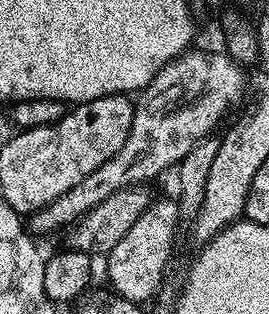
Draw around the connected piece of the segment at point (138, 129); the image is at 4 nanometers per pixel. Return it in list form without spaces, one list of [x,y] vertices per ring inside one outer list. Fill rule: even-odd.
[[[186,51],[164,67],[152,81],[139,92],[135,100],[132,128],[129,130],[128,139],[111,158],[84,177],[83,181],[74,185],[67,193],[61,194],[56,201],[33,212],[27,220],[27,228],[31,234],[42,235],[50,233],[62,225],[71,226],[77,219],[82,218],[87,212],[110,197],[120,189],[137,186],[151,182],[150,179],[158,176],[168,167],[173,168],[190,152],[199,140],[207,138],[214,133],[218,123],[225,117],[232,104],[242,95],[246,85],[245,70],[239,66],[229,55],[219,52],[214,55],[192,53]]]

